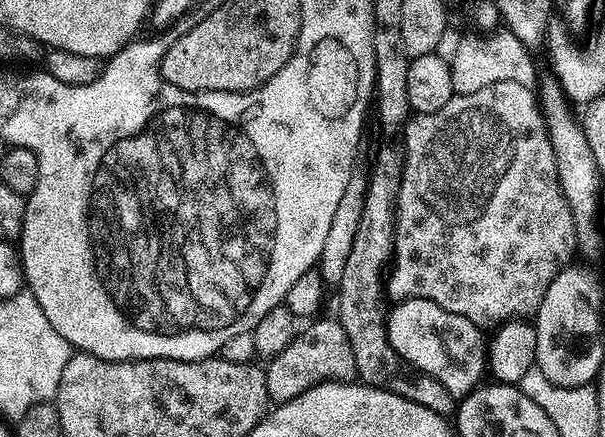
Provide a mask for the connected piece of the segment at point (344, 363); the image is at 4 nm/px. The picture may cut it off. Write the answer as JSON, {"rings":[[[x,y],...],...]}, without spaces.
{"rings":[[[314,319],[310,325],[303,328],[274,357],[269,358],[265,366],[268,395],[271,402],[281,403],[296,399],[304,391],[317,385],[324,385],[327,381],[350,383],[358,376],[356,371],[356,355],[352,355],[352,343],[348,343],[348,335],[344,335],[344,327],[337,319],[322,321]]]}

